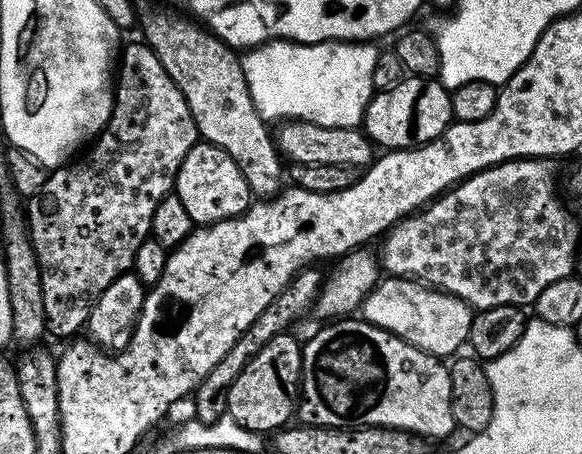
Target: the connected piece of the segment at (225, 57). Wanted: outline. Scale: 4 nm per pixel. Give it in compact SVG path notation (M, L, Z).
M148 12L145 16L143 13L143 39L158 54L158 62L166 66L166 74L174 78L174 86L182 90L199 139L226 150L234 158L253 197L271 198L282 188L282 157L273 133L268 133L269 125L254 106L241 57L205 25L184 16L176 12Z

